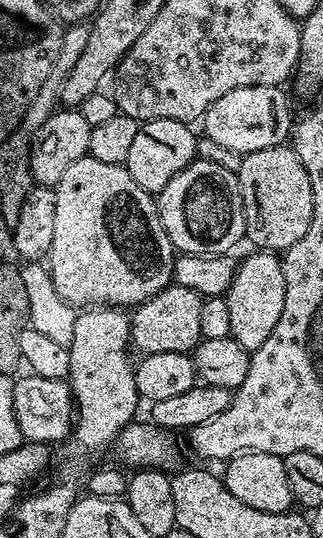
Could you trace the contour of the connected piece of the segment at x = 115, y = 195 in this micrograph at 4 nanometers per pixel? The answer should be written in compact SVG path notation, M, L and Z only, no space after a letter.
M88 156L71 165L53 189L57 196L57 217L49 269L57 292L69 305L74 308L134 308L172 285L177 251L165 232L165 224L161 224L159 203L129 176L126 165L104 164Z

